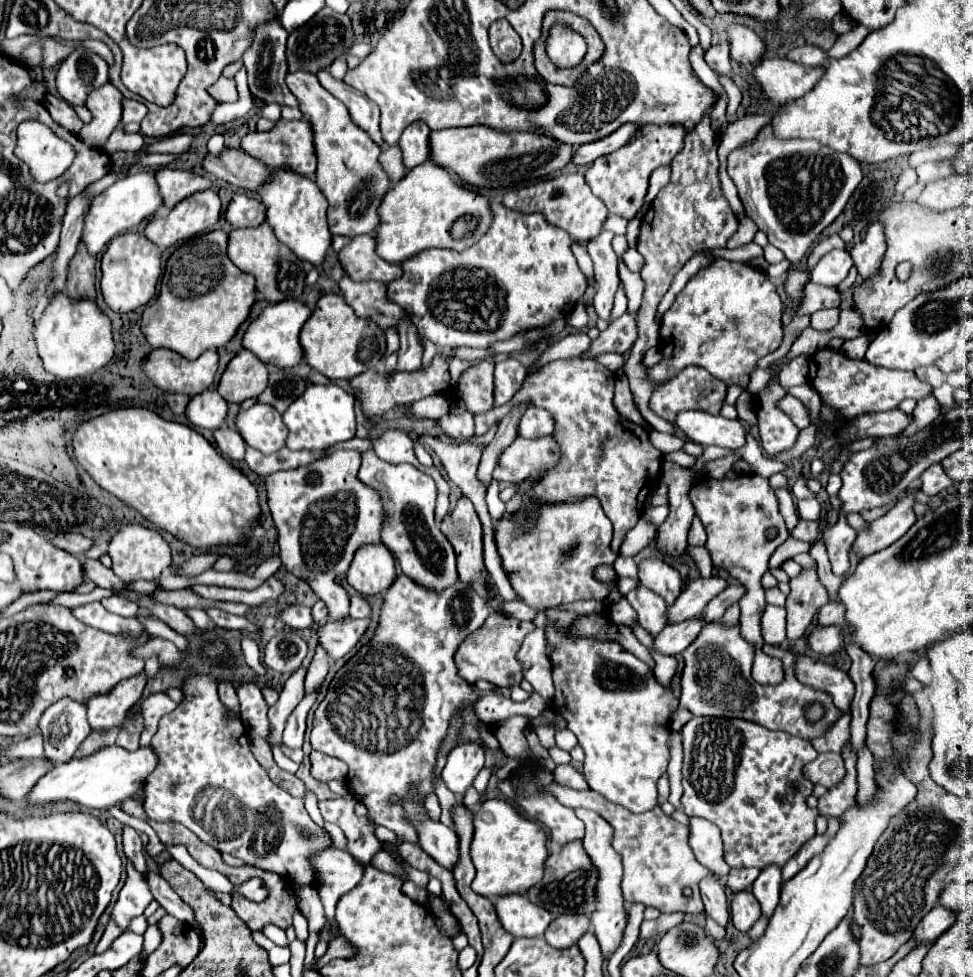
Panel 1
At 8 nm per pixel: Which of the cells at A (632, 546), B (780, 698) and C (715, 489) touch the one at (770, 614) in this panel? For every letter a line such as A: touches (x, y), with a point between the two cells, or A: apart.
A: apart
B: touches (773, 644)
C: touches (759, 624)

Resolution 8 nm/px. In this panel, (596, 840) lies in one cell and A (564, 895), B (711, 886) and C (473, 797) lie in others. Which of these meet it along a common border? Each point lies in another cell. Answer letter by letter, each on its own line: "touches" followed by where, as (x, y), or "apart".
A: touches (596, 872)
B: apart
C: apart

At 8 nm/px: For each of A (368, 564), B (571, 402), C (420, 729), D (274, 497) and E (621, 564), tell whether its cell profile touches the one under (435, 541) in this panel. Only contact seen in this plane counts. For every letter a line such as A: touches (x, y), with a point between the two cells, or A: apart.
A: touches (390, 550)
B: apart
C: touches (424, 587)
D: touches (376, 492)
E: apart

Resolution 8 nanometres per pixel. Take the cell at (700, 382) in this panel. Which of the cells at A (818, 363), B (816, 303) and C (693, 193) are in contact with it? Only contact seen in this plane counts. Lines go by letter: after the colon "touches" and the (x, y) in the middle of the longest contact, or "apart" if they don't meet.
A: apart
B: apart
C: touches (656, 413)

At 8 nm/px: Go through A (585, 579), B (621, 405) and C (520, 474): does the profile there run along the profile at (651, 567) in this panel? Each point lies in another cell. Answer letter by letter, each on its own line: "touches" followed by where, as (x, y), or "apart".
A: apart
B: apart
C: apart

